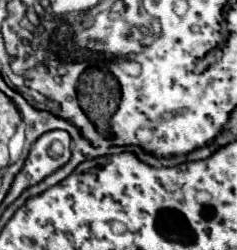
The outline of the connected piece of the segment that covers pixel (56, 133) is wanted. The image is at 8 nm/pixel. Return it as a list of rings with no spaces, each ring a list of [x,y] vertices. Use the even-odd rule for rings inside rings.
[[[51,130],[51,132],[45,132],[31,148],[29,156],[27,156],[27,162],[25,166],[21,168],[21,172],[17,176],[27,176],[27,182],[39,182],[43,180],[45,176],[53,174],[55,170],[59,170],[69,158],[71,158],[71,150],[69,150],[69,144],[71,144],[71,136],[65,132],[65,130]],[[59,140],[63,144],[63,154],[61,156],[51,156],[51,144]]]

